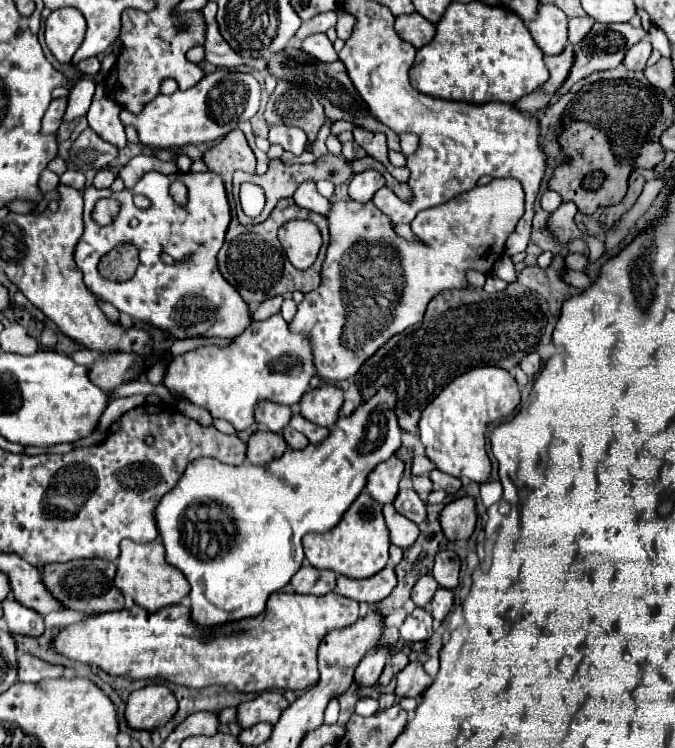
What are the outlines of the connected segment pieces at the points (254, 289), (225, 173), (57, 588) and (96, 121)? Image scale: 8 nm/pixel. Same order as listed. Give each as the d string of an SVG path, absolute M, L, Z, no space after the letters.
M283 198L283 202L277 202L275 210L269 214L269 218L257 226L241 226L235 218L233 210L233 220L227 230L227 238L223 248L219 250L219 272L223 278L241 294L241 298L247 302L249 310L253 312L261 302L267 298L273 298L277 294L287 294L287 292L311 292L319 286L319 268L307 268L307 270L297 270L291 266L287 256L281 250L281 244L277 240L277 230L289 222L293 216L307 216L311 218L313 212L299 208L293 198Z
M237 128L227 138L223 138L217 146L209 148L203 154L203 162L215 174L219 174L225 182L225 188L231 190L231 174L235 170L243 170L253 174L255 172L255 154L249 148L245 134Z
M71 560L65 564L45 564L43 566L43 584L65 608L77 612L109 612L121 610L125 600L123 594L113 584L115 564L107 560Z
M97 84L91 108L87 112L87 122L89 126L107 142L111 142L117 148L123 148L127 144L125 138L125 128L121 126L119 120L119 110L121 106L117 102L111 102L105 92L105 84Z

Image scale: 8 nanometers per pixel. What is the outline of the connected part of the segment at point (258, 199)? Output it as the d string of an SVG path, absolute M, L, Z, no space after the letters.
M249 182L243 183L239 190L239 202L241 202L241 208L247 216L253 216L253 218L259 216L265 206L263 189Z

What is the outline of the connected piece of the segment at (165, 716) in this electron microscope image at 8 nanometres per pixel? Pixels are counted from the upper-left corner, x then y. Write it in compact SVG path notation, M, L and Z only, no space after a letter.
M151 684L135 690L125 708L125 720L131 730L155 730L165 726L177 712L177 700L163 684Z

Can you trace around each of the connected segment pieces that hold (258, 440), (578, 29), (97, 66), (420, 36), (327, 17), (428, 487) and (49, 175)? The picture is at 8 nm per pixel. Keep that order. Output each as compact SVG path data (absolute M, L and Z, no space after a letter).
M255 432L247 442L247 460L257 466L265 466L267 462L279 458L287 450L287 442L281 434L275 432Z
M585 16L585 18L571 18L569 20L569 42L571 44L579 44L587 36L591 26L593 26L593 18L589 18L589 16Z
M90 57L80 61L77 64L77 69L83 73L94 74L101 69L101 63L97 57Z
M413 12L409 16L403 16L403 14L397 16L395 18L395 30L401 38L411 42L415 48L429 44L435 36L435 24L417 12Z
M335 12L319 14L319 16L315 16L313 20L303 22L295 36L297 36L299 40L305 40L307 36L311 36L311 34L315 34L315 32L327 32L327 28L331 28L331 26L335 26L335 24L337 24L337 14L335 14Z
M413 476L411 478L413 480L413 488L417 490L417 494L421 496L421 498L427 498L427 494L433 490L433 482L429 480L429 476Z
M45 168L45 170L41 172L41 178L39 178L39 190L45 194L45 192L55 190L57 184L59 184L59 176L57 176L55 172L51 172L51 170Z

